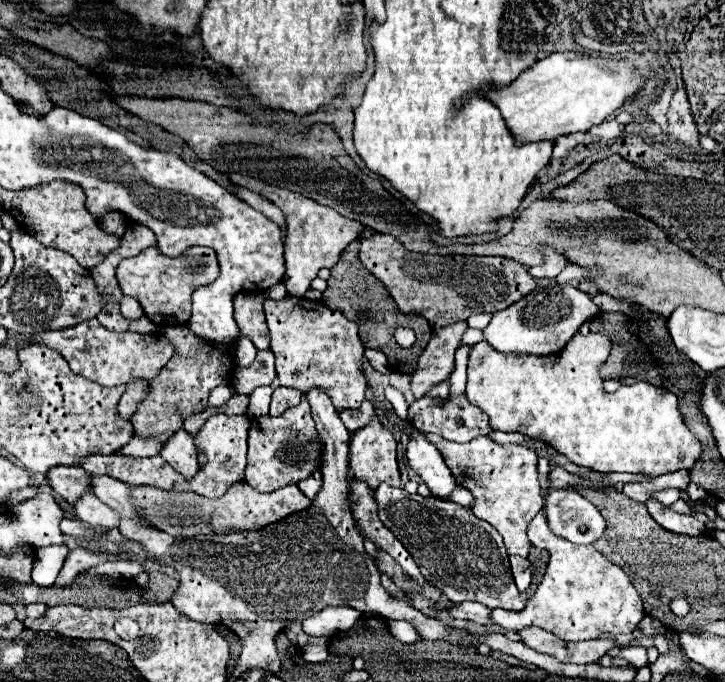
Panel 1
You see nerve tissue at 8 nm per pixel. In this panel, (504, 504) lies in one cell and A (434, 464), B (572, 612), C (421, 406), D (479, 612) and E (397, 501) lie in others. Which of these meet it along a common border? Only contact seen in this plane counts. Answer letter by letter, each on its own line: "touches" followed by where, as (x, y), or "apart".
A: touches (441, 457)
B: touches (527, 526)
C: touches (451, 439)
D: apart
E: touches (493, 527)

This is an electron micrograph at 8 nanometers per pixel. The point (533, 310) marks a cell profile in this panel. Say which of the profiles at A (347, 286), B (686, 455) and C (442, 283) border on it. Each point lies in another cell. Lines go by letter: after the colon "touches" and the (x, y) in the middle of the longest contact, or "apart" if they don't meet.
A: apart
B: touches (525, 354)
C: touches (515, 301)

